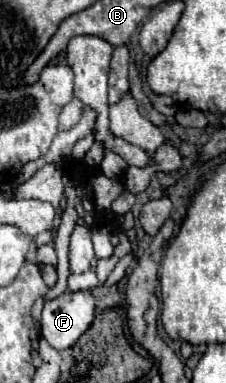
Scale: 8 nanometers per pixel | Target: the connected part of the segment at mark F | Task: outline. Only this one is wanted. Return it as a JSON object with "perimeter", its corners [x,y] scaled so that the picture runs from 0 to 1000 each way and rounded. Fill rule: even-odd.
{"perimeter":[[[389,757],[283,762],[186,809],[186,877],[248,914],[310,909],[407,846],[425,783]]]}

